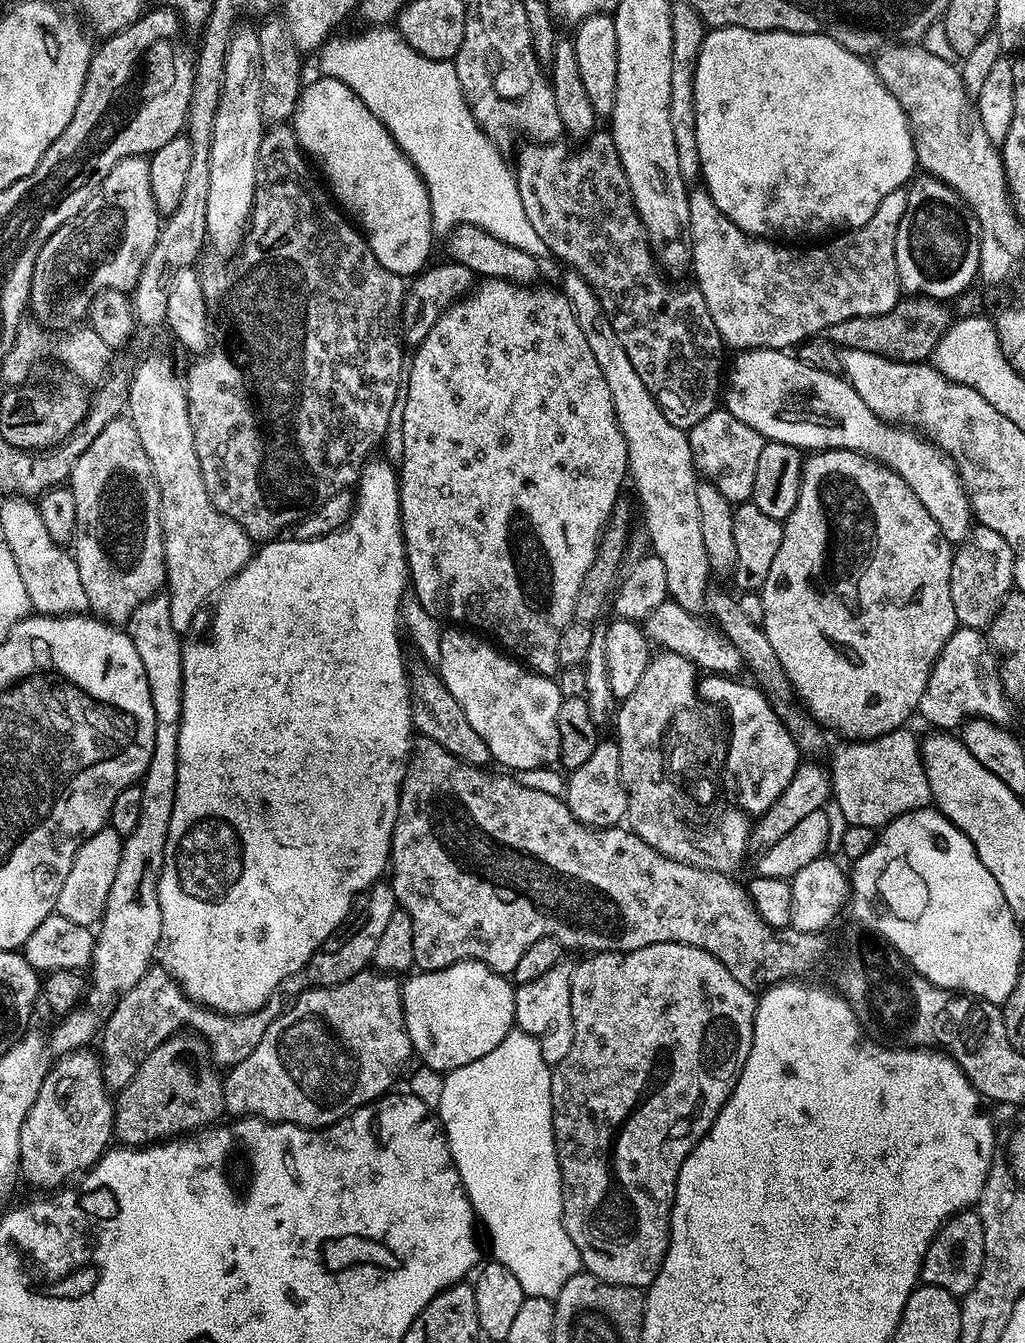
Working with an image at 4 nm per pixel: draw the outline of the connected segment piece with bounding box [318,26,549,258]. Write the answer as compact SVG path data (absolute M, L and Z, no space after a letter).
M368 26L363 30L365 32L357 36L337 35L319 49L319 75L329 76L350 86L350 90L354 90L354 94L358 94L358 98L362 98L368 109L384 123L394 142L398 142L409 162L424 179L430 194L433 233L448 234L462 224L473 224L510 246L526 250L526 254L537 258L547 257L549 251L546 242L534 234L534 226L530 226L530 218L526 218L526 210L522 210L522 198L518 194L513 169L509 161L507 164L500 157L501 149L492 143L492 139L481 130L480 123L474 118L462 94L455 63L418 54L418 50L411 48L400 37L395 27Z

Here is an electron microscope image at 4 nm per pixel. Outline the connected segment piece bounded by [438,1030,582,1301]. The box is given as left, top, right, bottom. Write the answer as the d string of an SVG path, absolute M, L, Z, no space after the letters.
M513 1030L506 1034L506 1038L502 1038L502 1042L498 1042L498 1046L494 1046L494 1050L490 1050L490 1054L486 1054L466 1066L455 1068L453 1072L444 1076L442 1098L438 1105L438 1119L444 1125L444 1137L448 1140L454 1166L462 1178L462 1186L470 1198L472 1208L477 1214L483 1231L484 1228L488 1231L488 1240L492 1243L491 1259L497 1264L506 1266L506 1270L510 1270L510 1274L514 1274L514 1278L518 1278L525 1296L537 1296L555 1301L562 1286L566 1286L566 1282L570 1282L574 1273L581 1271L582 1265L578 1246L574 1246L574 1242L570 1242L570 1234L566 1234L564 1225L564 1183L560 1177L556 1143L554 1142L554 1126L552 1125L552 1074L553 1069L542 1058L542 1050L537 1040L530 1034Z

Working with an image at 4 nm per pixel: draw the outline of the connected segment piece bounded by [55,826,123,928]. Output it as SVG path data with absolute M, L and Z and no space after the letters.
M111 826L95 832L90 839L84 840L76 851L74 865L70 874L66 876L62 891L56 899L56 911L65 914L72 922L93 927L99 923L104 914L106 898L109 897L110 886L118 872L118 863L121 861L121 846L123 837L118 835Z

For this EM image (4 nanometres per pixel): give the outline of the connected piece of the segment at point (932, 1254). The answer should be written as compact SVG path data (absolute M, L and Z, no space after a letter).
M979 1211L955 1212L936 1231L936 1236L930 1242L920 1267L919 1279L930 1286L938 1286L942 1290L946 1290L951 1296L963 1298L972 1289L974 1282L978 1282L985 1250L986 1238L982 1230L982 1218Z

